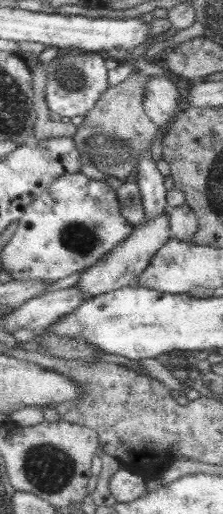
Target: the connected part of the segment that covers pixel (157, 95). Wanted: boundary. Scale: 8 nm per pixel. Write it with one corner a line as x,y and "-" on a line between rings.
151,75
145,82
144,111
154,124
164,128
174,117
178,92
170,78

